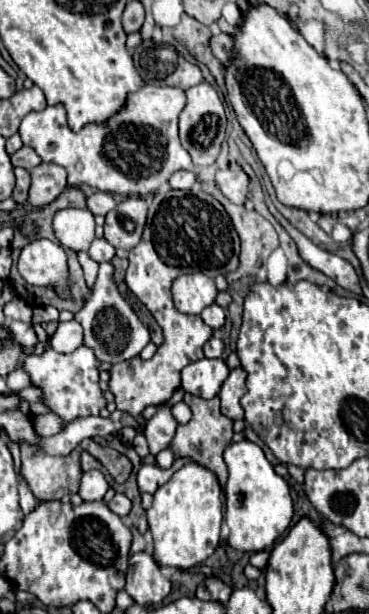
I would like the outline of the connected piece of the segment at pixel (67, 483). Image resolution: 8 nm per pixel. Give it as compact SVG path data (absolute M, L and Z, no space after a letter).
M92 438L84 439L68 456L50 456L46 454L38 444L28 444L22 442L20 450L22 450L22 476L26 478L30 490L34 492L36 500L60 500L65 495L73 495L78 493L80 479L83 471L80 468L80 454L86 450L92 454L92 448L101 446Z

